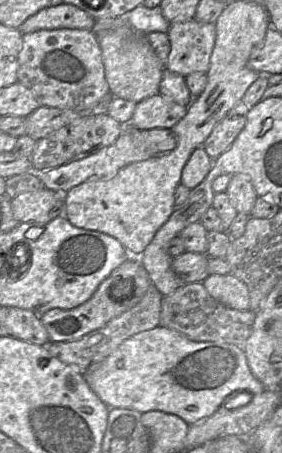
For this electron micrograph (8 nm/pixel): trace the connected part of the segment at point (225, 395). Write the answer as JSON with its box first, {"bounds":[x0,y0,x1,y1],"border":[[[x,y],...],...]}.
{"bounds":[83,326,266,426],"border":[[[163,326],[126,339],[107,358],[91,366],[83,376],[92,391],[110,408],[127,408],[140,413],[162,411],[180,417],[189,426],[211,416],[239,393],[260,394],[266,390],[252,374],[242,347],[227,342],[193,341]]]}

